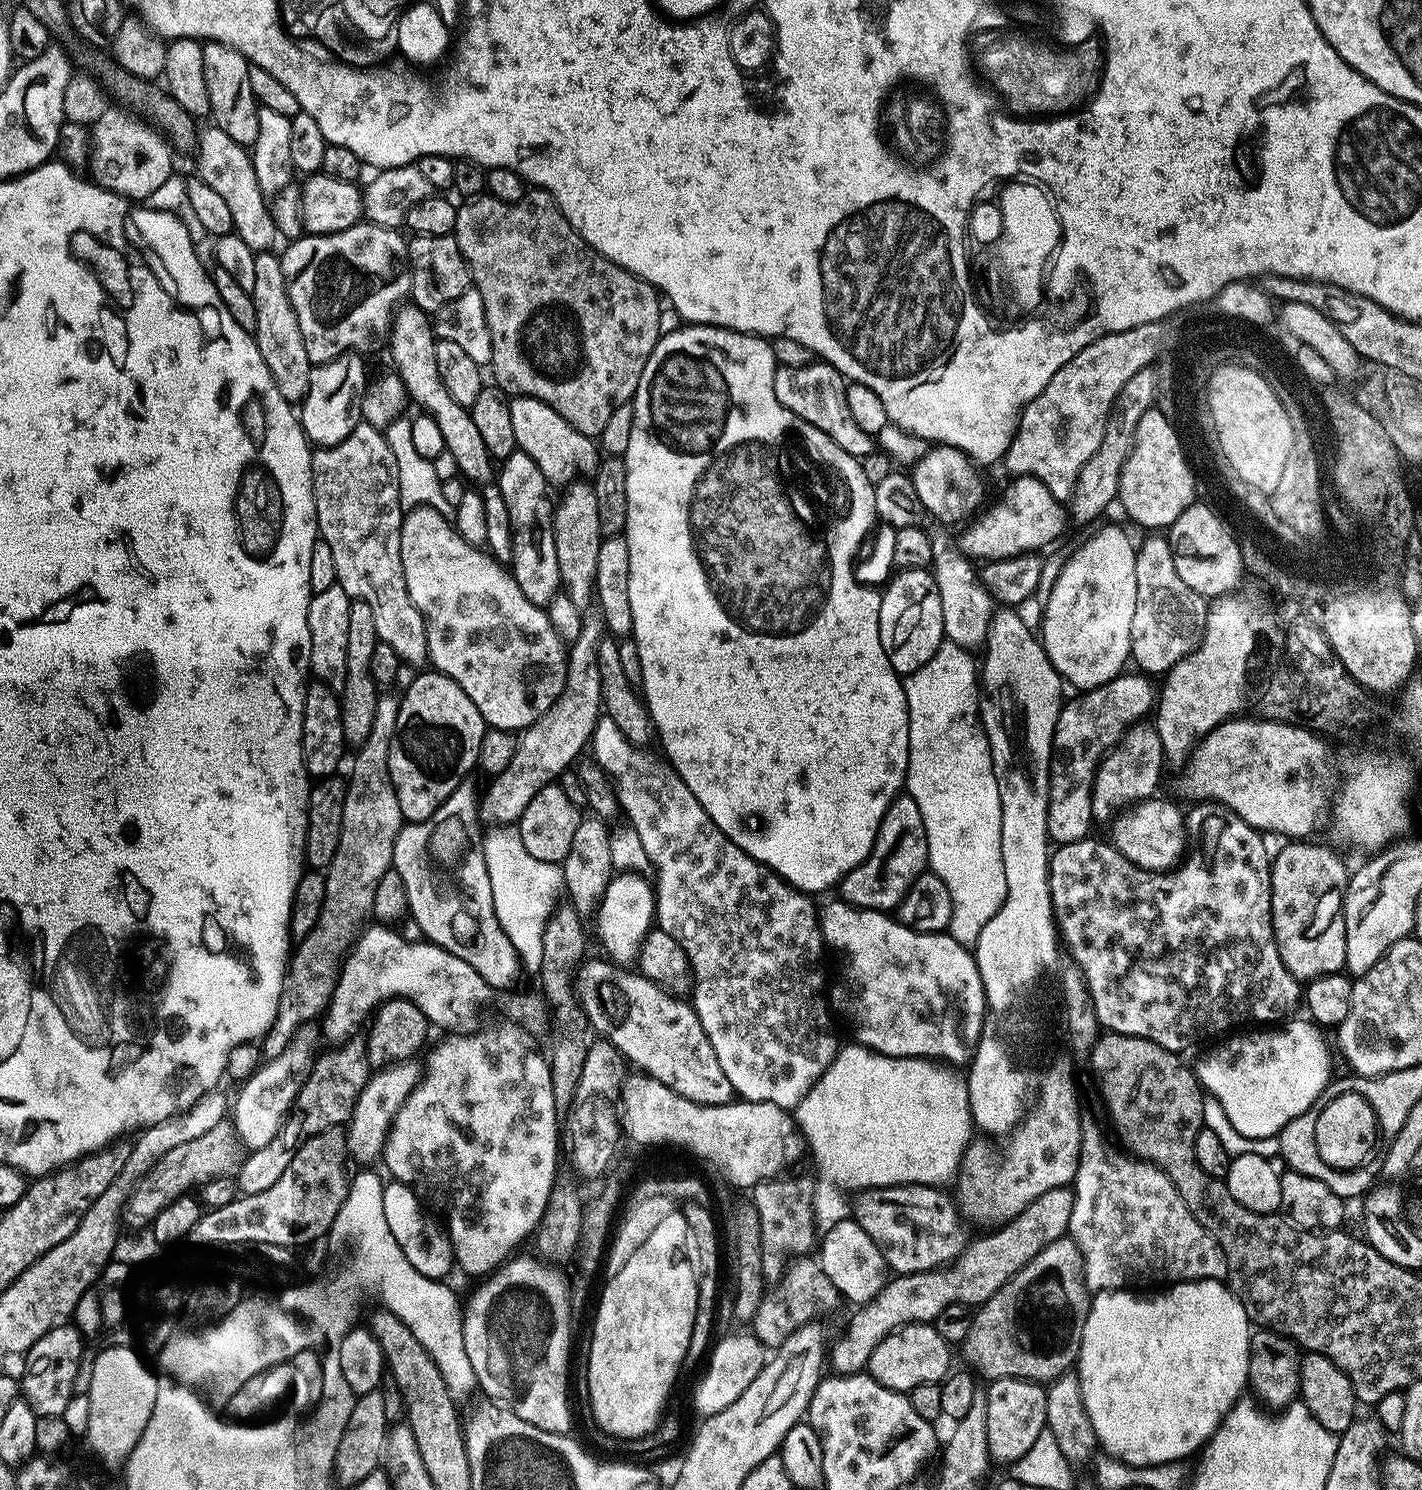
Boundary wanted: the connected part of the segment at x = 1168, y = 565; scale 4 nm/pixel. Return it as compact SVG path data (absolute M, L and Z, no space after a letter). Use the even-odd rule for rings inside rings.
M1148 534L1144 541L1139 541L1136 549L1136 561L1134 562L1134 578L1136 579L1136 601L1134 602L1134 622L1130 622L1130 646L1132 647L1131 659L1141 673L1167 674L1172 667L1182 658L1186 658L1200 644L1204 637L1206 626L1206 614L1209 601L1199 596L1182 577L1174 566L1174 554L1172 547L1168 545L1168 537L1164 534Z

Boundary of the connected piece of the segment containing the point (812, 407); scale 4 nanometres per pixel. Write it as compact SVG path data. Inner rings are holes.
M823 362L795 364L792 368L780 366L774 374L774 394L778 394L778 402L782 402L786 410L810 422L810 426L818 426L818 430L834 438L834 442L838 442L846 454L865 458L871 454L872 448L874 452L874 437L866 434L866 430L862 430L858 422L850 418L850 406L846 403L847 389L844 375L832 364Z

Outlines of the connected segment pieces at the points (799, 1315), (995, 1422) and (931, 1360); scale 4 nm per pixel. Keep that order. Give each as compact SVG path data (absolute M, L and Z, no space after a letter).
M796 1258L784 1272L784 1277L776 1285L765 1291L761 1304L750 1321L751 1331L762 1343L765 1349L775 1350L782 1342L786 1342L784 1332L795 1332L813 1321L819 1312L826 1312L838 1301L838 1293L834 1282L826 1278L826 1270L822 1270L819 1259Z
M1013 1376L998 1378L987 1385L986 1398L986 1442L988 1459L993 1465L1012 1466L1038 1439L1038 1434L1048 1423L1048 1393L1043 1383L1019 1380Z
M931 1323L904 1324L874 1346L866 1372L890 1390L911 1394L914 1386L940 1384L943 1381L953 1367L952 1352L953 1349Z

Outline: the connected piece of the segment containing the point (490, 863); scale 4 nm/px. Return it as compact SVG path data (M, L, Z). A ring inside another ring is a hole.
M507 823L489 827L481 839L495 916L511 944L521 957L525 969L539 971L546 922L555 912L564 892L564 870L560 864L544 862L526 850L519 825Z

